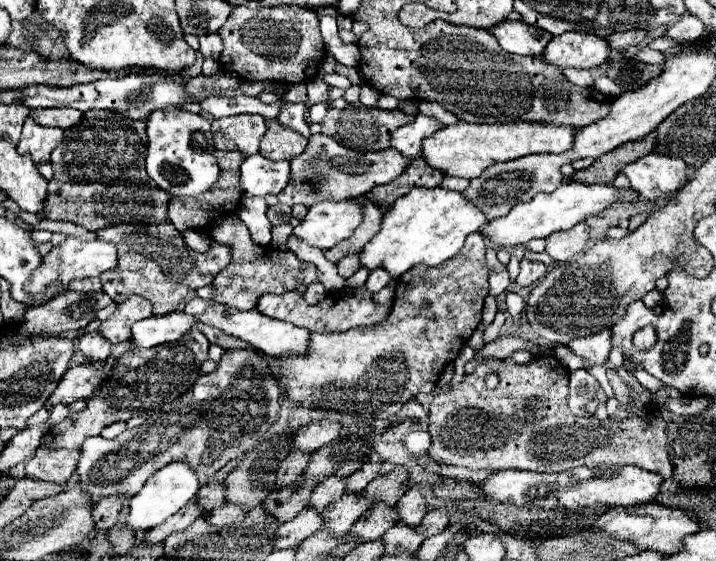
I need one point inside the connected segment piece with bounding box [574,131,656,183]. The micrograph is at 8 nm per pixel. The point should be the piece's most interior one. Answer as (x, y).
(603, 170)

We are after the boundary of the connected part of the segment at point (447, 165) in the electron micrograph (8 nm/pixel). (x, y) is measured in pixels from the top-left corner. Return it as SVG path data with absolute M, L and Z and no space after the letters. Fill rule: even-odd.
M456 123L442 127L422 141L422 155L430 167L446 175L474 179L482 171L500 161L512 161L534 153L564 153L574 145L574 127L554 127L554 123L498 123L498 125L470 125Z

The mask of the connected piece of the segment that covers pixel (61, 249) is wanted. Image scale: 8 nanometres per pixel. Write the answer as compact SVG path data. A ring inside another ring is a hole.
M66 237L66 241L60 243L58 247L54 247L44 257L42 265L32 273L32 279L26 283L26 291L32 293L32 295L44 293L44 289L52 281L56 281L56 279L60 279L62 285L64 285L64 289L66 289L72 279L78 279L78 277L98 277L100 273L114 269L116 263L118 263L118 249L114 247L114 243L106 243L102 239L82 241L78 237Z

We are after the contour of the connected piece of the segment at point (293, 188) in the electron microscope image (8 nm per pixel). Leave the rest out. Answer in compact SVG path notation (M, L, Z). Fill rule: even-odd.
M310 135L306 151L298 155L298 159L292 159L292 173L286 189L282 191L282 203L286 205L306 205L312 207L322 201L342 201L342 199L354 199L360 195L366 195L372 191L372 187L390 183L394 177L398 177L402 171L406 171L406 155L390 149L374 151L374 153L358 153L358 151L346 151L342 145L338 145L334 139L326 135Z

